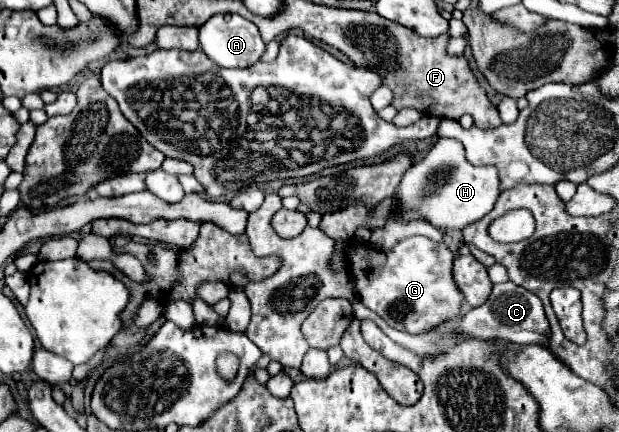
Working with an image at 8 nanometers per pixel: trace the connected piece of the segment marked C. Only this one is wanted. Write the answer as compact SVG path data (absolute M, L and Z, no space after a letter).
M512 282L496 284L490 298L486 300L484 306L472 308L456 328L460 332L466 332L474 338L498 338L498 340L508 340L508 342L518 342L518 344L540 344L548 348L548 334L550 334L550 324L546 320L546 314L542 310L542 302L538 296L528 292L522 286L516 286Z

